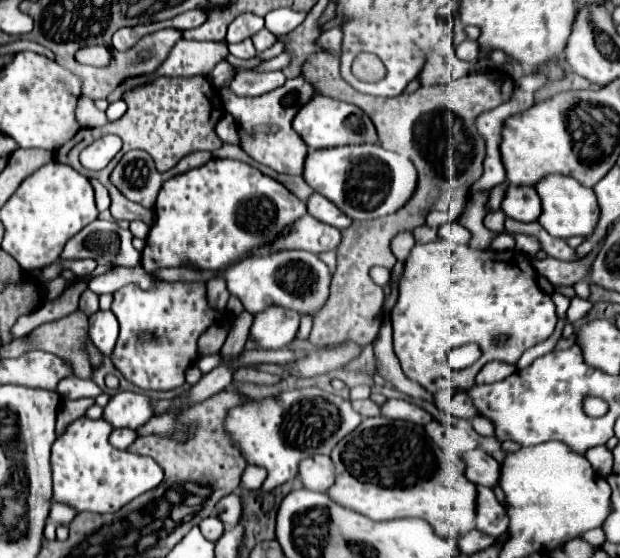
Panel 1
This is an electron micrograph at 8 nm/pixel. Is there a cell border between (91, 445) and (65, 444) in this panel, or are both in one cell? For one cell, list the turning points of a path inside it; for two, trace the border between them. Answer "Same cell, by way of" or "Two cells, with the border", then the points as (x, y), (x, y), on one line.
Same cell, by way of (78, 445)

